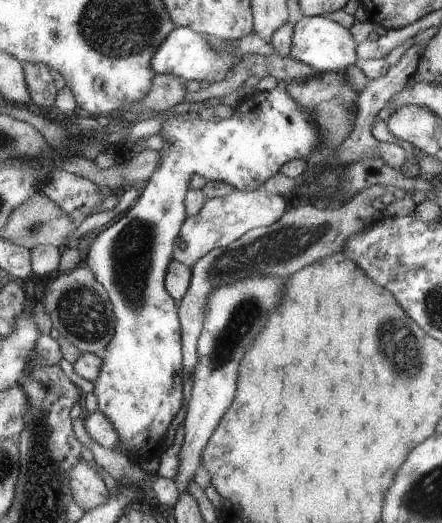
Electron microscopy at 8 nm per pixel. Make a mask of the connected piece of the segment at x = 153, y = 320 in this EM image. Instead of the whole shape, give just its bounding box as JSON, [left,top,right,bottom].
[86,82,326,464]

